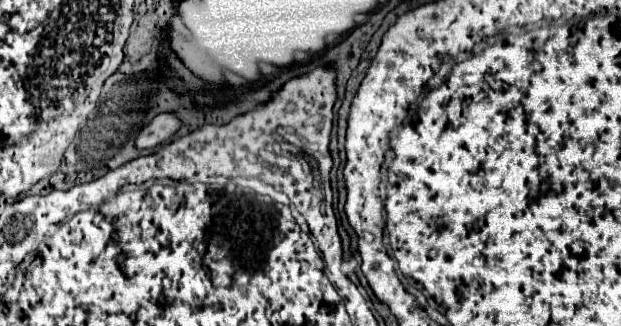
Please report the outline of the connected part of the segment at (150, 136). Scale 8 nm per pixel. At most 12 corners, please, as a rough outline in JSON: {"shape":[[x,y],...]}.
{"shape":[[175,113],[157,115],[137,135],[139,149],[151,149],[181,127]]}

